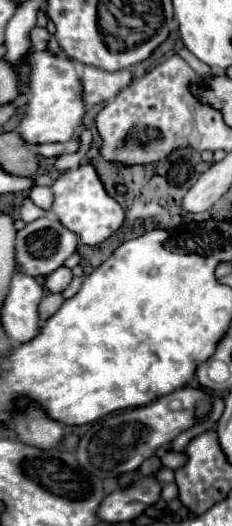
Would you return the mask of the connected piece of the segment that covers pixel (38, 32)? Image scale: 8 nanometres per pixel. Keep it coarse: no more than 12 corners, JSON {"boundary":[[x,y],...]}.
{"boundary":[[35,26],[31,30],[33,50],[45,50],[49,32]]}

